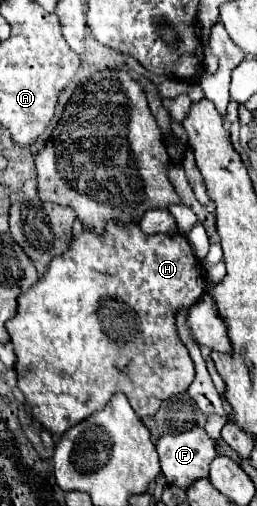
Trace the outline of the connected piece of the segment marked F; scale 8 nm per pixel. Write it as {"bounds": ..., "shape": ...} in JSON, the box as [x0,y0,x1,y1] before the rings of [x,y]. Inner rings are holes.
{"bounds":[156,427,216,489],"shape":[[[192,427],[180,435],[164,435],[156,443],[160,467],[168,483],[188,489],[190,483],[208,475],[208,467],[216,457],[214,441],[204,427]]]}

